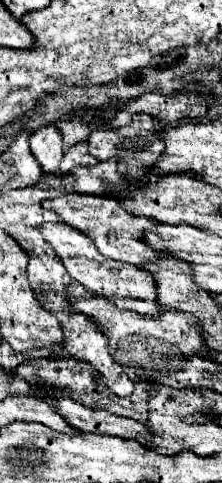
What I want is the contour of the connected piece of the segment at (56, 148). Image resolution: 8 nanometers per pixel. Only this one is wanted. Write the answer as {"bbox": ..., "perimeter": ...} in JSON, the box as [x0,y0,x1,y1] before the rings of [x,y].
{"bbox":[30,124,64,174],"perimeter":[[[54,124],[38,128],[32,134],[30,146],[32,146],[32,154],[36,156],[36,160],[40,162],[46,174],[60,174],[58,166],[64,150],[62,150],[62,134]]]}

